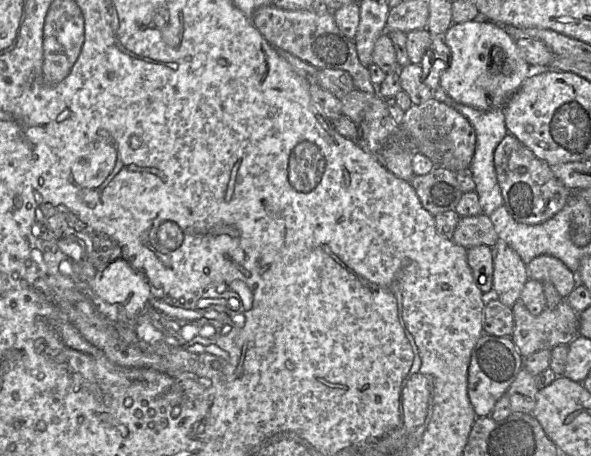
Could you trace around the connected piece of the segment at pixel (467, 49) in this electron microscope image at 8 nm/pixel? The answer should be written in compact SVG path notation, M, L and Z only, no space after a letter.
M487 19L453 22L442 38L450 48L451 55L448 67L440 76L440 87L460 104L484 111L503 108L534 70L523 58L515 39L504 30L502 25Z

